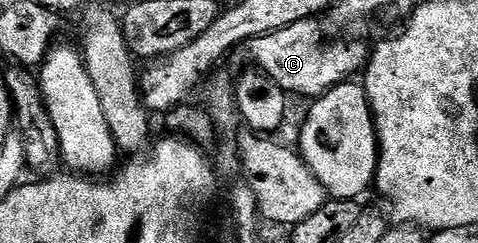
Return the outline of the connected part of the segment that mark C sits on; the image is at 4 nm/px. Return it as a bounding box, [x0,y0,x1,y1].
[246,20,369,99]

